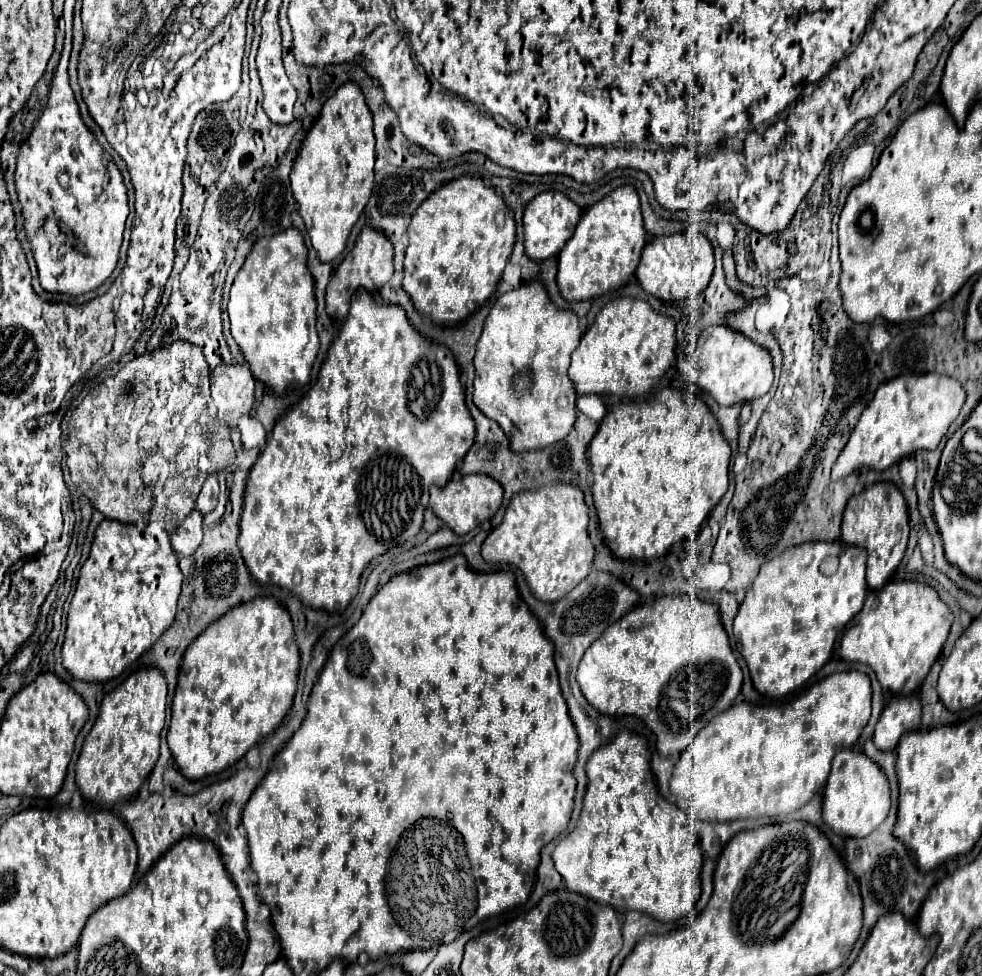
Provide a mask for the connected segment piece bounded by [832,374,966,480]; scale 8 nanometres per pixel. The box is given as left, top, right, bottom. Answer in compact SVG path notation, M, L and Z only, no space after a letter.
M906 374L880 384L840 452L832 468L832 480L846 478L860 468L886 470L918 450L934 450L960 414L964 400L962 384L944 374Z

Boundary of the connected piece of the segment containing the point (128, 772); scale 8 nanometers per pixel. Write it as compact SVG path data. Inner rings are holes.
M148 666L128 680L130 684L120 684L118 690L102 700L100 714L84 740L84 748L76 762L76 786L86 800L98 806L114 806L118 800L132 798L158 760L166 710L164 674L158 668Z

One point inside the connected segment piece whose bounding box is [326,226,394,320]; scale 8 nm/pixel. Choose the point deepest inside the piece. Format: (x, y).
(369, 265)

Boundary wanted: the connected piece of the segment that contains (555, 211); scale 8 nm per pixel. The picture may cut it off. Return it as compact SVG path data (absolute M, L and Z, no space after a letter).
M548 190L548 192L542 192L540 196L536 196L524 210L524 252L526 252L526 256L534 262L542 262L552 256L558 256L562 246L572 236L572 232L580 220L580 214L582 214L582 208L576 206L562 192Z

